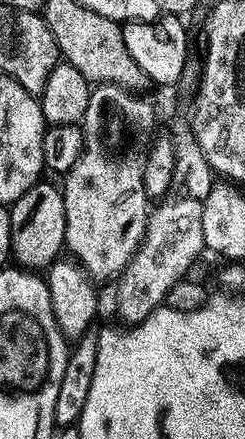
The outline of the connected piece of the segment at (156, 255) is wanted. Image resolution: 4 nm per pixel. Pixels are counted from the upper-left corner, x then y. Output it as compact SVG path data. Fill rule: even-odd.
M190 142L180 150L180 156L186 159L186 177L182 180L182 188L186 191L186 196L179 198L175 204L166 204L163 208L154 208L150 214L150 222L146 225L146 237L141 247L135 252L126 269L117 277L118 283L118 310L128 320L137 322L153 314L153 312L163 307L166 303L168 290L176 286L178 280L187 275L186 272L193 264L201 252L204 252L206 243L204 242L204 222L202 221L202 201L210 193L211 188L216 183L215 173L212 171L209 162L202 157L202 151L198 149L197 143Z

